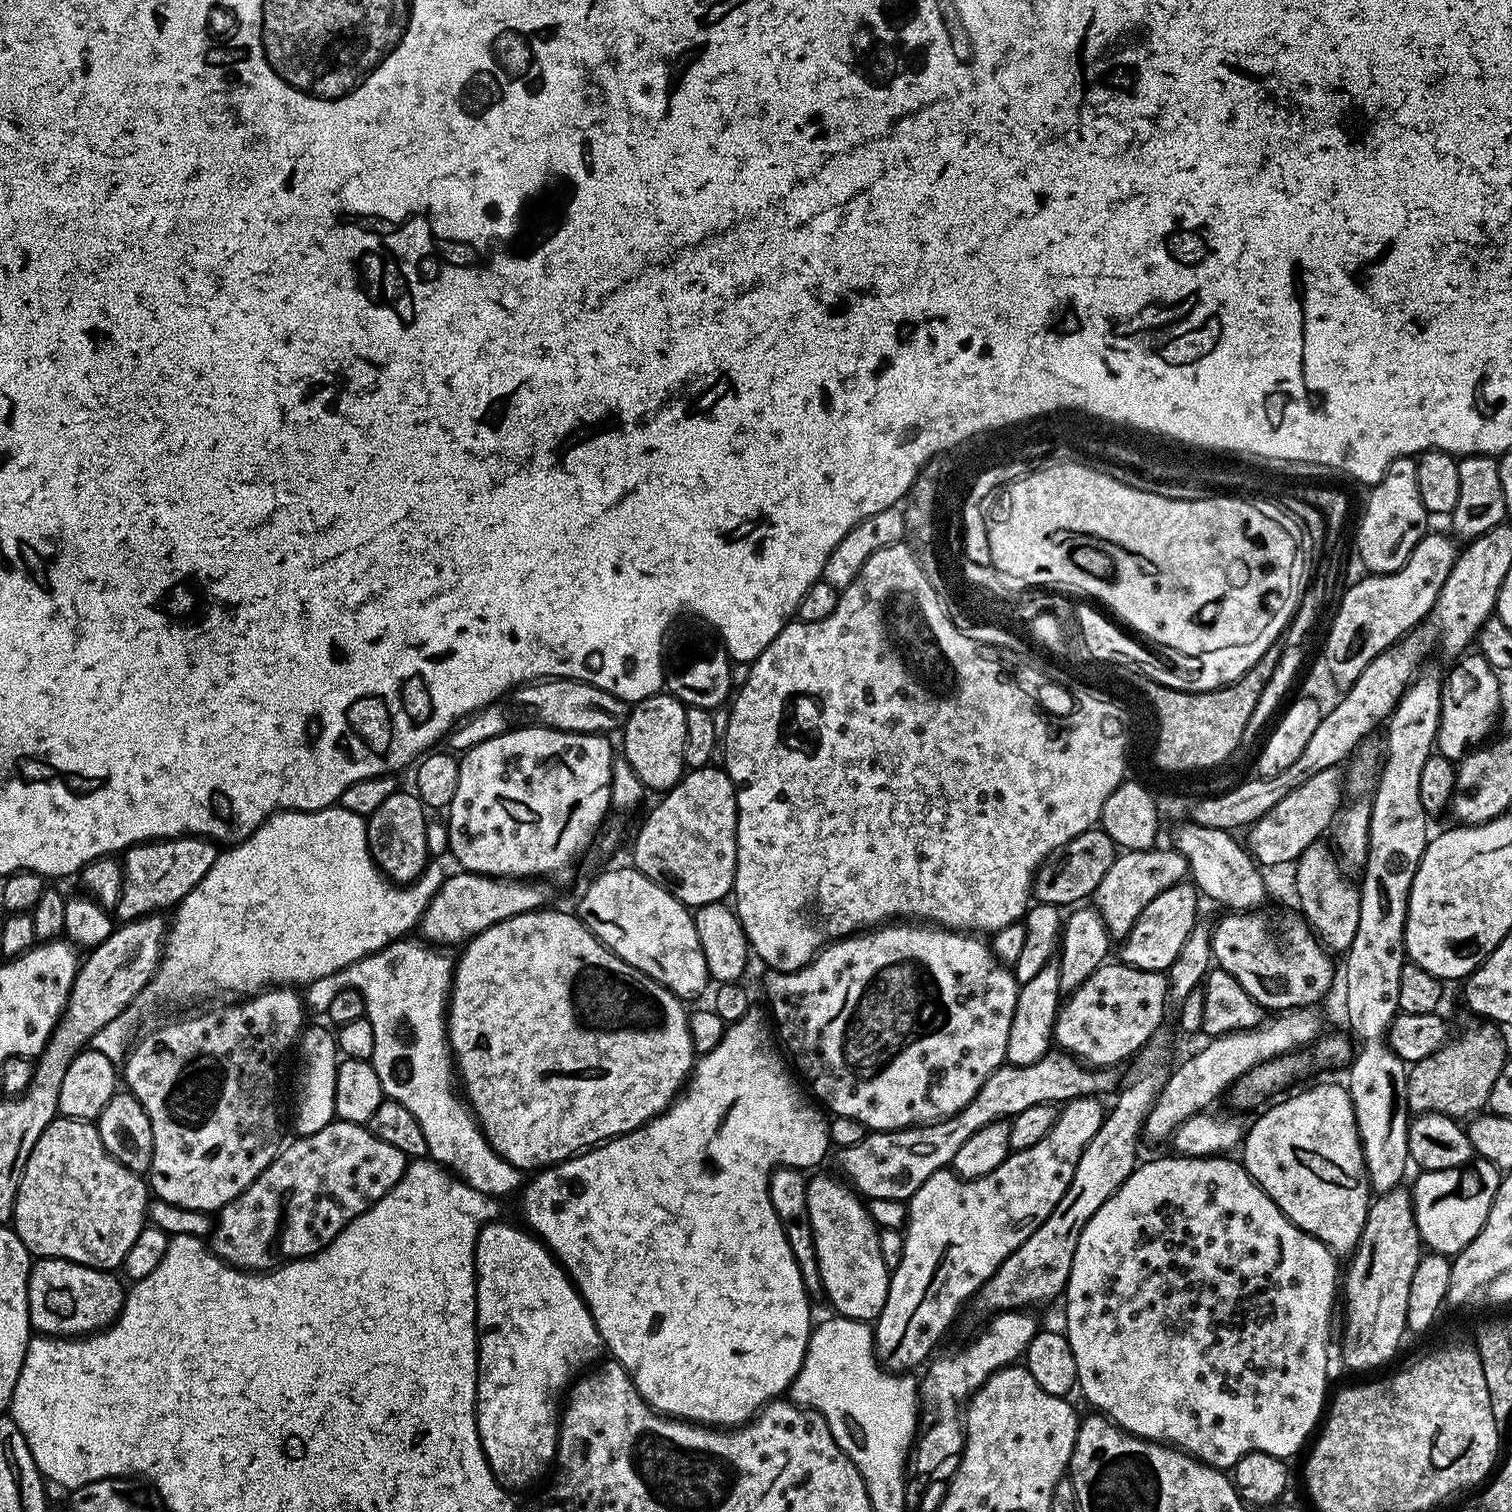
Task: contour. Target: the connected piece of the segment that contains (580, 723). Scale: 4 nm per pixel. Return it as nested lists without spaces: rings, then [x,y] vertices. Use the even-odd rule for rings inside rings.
[[[545,678],[513,688],[510,693],[513,713],[525,716],[525,721],[542,728],[556,728],[559,732],[595,732],[612,734],[628,719],[629,705],[614,694],[581,680]]]

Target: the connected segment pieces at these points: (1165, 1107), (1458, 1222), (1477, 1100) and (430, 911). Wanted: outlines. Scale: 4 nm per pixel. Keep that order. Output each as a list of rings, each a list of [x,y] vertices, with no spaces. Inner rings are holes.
[[[1314,1006],[1284,1009],[1283,1012],[1261,1019],[1253,1028],[1211,1037],[1204,1048],[1169,1073],[1166,1086],[1159,1092],[1144,1120],[1143,1139],[1152,1144],[1165,1143],[1177,1126],[1209,1109],[1206,1107],[1223,1091],[1225,1093],[1231,1089],[1237,1078],[1254,1066],[1314,1044],[1325,1031],[1324,1020],[1318,1011]]]
[[[1473,1159],[1462,1168],[1450,1170],[1421,1171],[1420,1177],[1410,1184],[1414,1222],[1418,1228],[1423,1247],[1433,1253],[1452,1258],[1473,1240],[1482,1230],[1490,1214],[1490,1206],[1502,1179],[1501,1169],[1494,1167],[1489,1160]]]
[[[1476,1023],[1480,1024],[1466,1029],[1461,1036],[1453,1035],[1434,1054],[1407,1069],[1409,1113],[1437,1112],[1453,1118],[1471,1118],[1487,1105],[1490,1090],[1494,1090],[1494,1082],[1498,1082],[1498,1074],[1502,1074],[1502,1066],[1510,1052],[1504,1049],[1501,1029],[1495,1023]]]
[[[456,870],[453,876],[452,873],[445,875],[438,894],[434,894],[430,906],[426,906],[426,914],[418,925],[419,935],[433,946],[463,945],[482,934],[482,930],[506,922],[506,918],[541,911],[552,896],[548,884],[551,883],[540,878],[501,878]]]

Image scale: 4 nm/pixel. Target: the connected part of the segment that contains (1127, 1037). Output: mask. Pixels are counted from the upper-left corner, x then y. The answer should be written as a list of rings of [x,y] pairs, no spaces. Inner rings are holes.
[[[1106,962],[1082,986],[1073,992],[1067,993],[1066,999],[1061,1003],[1056,1014],[1056,1027],[1054,1040],[1069,1056],[1092,1068],[1112,1068],[1123,1060],[1131,1061],[1136,1053],[1161,1031],[1160,1023],[1164,1020],[1164,1008],[1168,1003],[1168,978],[1165,973],[1138,970],[1134,966],[1123,962]]]

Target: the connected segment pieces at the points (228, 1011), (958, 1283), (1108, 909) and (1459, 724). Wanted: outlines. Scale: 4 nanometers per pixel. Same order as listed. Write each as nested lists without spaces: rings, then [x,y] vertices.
[[[292,986],[269,988],[232,1003],[236,1004],[208,1008],[197,1016],[184,1016],[181,1020],[172,1020],[169,1024],[158,1025],[153,1032],[146,1033],[144,1037],[141,1035],[131,1045],[122,1065],[123,1083],[125,1080],[128,1083],[125,1084],[127,1091],[131,1092],[134,1098],[138,1098],[138,1102],[142,1102],[150,1118],[150,1130],[154,1130],[154,1158],[150,1173],[150,1188],[155,1199],[209,1214],[225,1208],[234,1198],[238,1198],[238,1194],[242,1194],[242,1190],[246,1190],[246,1186],[250,1186],[250,1182],[254,1182],[254,1178],[258,1178],[258,1174],[262,1174],[262,1170],[266,1170],[266,1166],[270,1166],[270,1162],[274,1162],[274,1158],[280,1153],[282,1139],[280,1140],[280,1108],[276,1105],[276,1063],[279,1062],[280,1056],[286,1055],[291,1048],[293,1051],[294,1045],[299,1041],[306,1027],[304,1021],[306,1005],[301,993]]]
[[[1079,1096],[1077,1100],[1067,1101],[1059,1109],[1058,1119],[1042,1138],[1042,1142],[1034,1142],[1021,1152],[1012,1152],[990,1174],[980,1176],[976,1180],[963,1180],[948,1168],[938,1170],[918,1186],[912,1199],[907,1201],[908,1219],[904,1227],[904,1246],[902,1260],[889,1275],[886,1302],[883,1310],[874,1321],[873,1336],[875,1338],[876,1357],[881,1365],[890,1372],[902,1374],[916,1367],[937,1344],[944,1332],[949,1328],[958,1310],[968,1299],[975,1297],[982,1285],[993,1276],[1050,1218],[1054,1206],[1062,1202],[1070,1182],[1074,1178],[1074,1170],[1078,1166],[1078,1158],[1082,1158],[1082,1150],[1098,1134],[1106,1115],[1106,1108],[1099,1104],[1099,1099],[1090,1096]]]
[[[1157,846],[1141,852],[1121,851],[1110,870],[1106,870],[1102,882],[1098,882],[1094,907],[1099,912],[1109,937],[1128,936],[1138,914],[1142,914],[1142,910],[1146,910],[1146,906],[1150,906],[1150,902],[1154,902],[1154,898],[1162,894],[1162,890],[1170,890],[1170,886],[1181,883],[1189,875],[1186,858],[1182,858],[1182,854],[1171,847],[1168,848]]]
[[[1464,654],[1455,661],[1448,676],[1443,677],[1440,690],[1440,732],[1436,735],[1436,744],[1442,746],[1446,759],[1459,762],[1477,746],[1489,739],[1488,731],[1496,724],[1496,715],[1500,712],[1500,680],[1497,669],[1486,662],[1479,654]]]

